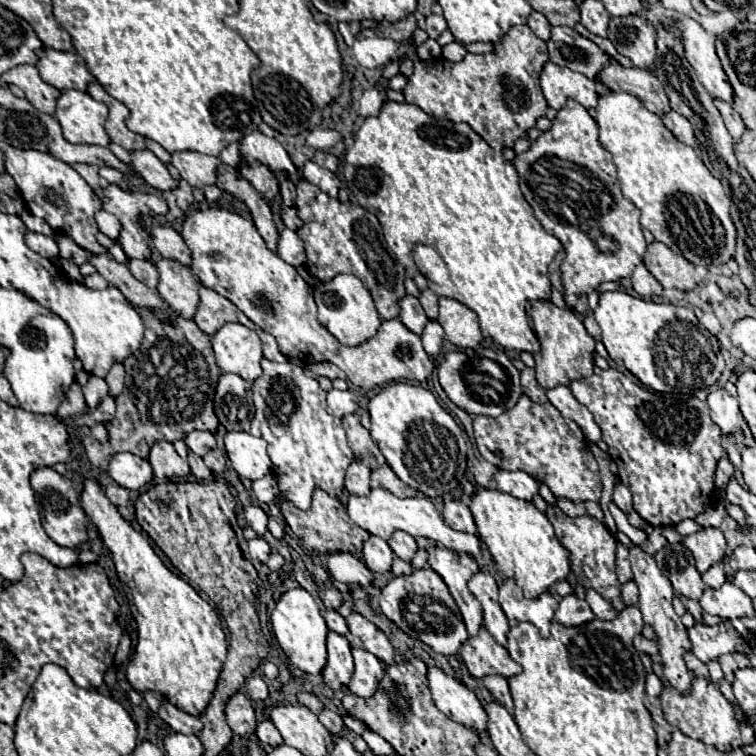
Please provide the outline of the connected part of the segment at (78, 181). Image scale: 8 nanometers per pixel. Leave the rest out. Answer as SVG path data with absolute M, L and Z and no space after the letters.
M8 146L4 150L4 166L6 166L6 172L14 178L16 186L26 202L26 208L34 216L46 220L58 234L72 236L76 240L76 244L80 244L82 248L86 248L90 252L96 252L96 254L108 252L94 240L94 234L98 232L94 214L100 210L100 202L94 200L92 188L70 164L66 164L46 152Z

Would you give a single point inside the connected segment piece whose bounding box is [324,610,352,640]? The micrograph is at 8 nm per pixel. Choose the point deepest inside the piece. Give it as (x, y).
(336, 623)

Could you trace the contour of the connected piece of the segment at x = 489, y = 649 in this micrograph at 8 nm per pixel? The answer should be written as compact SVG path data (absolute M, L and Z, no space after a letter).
M480 628L478 636L468 638L466 644L462 644L460 656L474 678L484 676L512 678L522 672L522 666L510 658L508 650L500 646L490 636L490 632L486 632L486 628Z

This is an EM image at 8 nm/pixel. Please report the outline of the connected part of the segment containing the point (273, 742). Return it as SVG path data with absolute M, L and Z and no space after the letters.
M264 720L264 722L258 724L256 736L258 736L258 740L262 742L262 746L266 746L266 748L276 748L276 746L284 744L280 732L276 730L276 726L274 726L270 720Z

